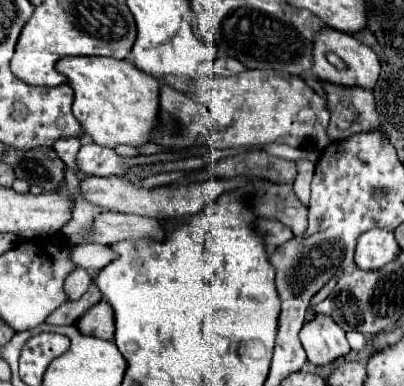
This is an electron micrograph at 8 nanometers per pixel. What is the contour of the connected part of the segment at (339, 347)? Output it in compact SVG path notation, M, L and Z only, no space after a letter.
M322 314L300 330L300 342L314 366L326 366L350 352L344 330L336 326L332 318L324 318Z

